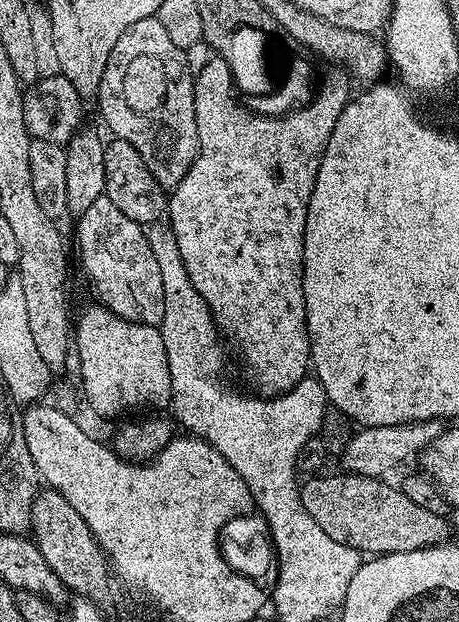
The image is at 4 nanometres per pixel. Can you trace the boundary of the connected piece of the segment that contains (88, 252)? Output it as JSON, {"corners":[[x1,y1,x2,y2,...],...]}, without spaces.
{"corners":[[106,193,97,197,76,223,79,259,92,279,92,289,99,294,98,302,123,319,158,327,165,317,165,289,161,289,161,268,149,249,146,230,137,221,129,221]]}

